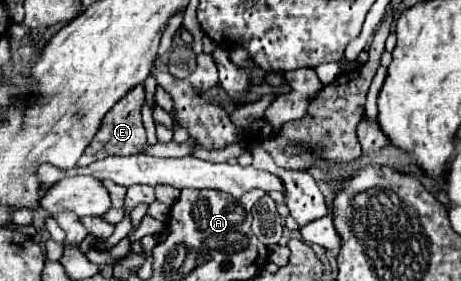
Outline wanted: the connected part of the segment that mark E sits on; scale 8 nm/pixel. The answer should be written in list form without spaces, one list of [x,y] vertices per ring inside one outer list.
[[[136,85],[128,95],[124,95],[106,113],[106,117],[102,121],[102,127],[99,128],[91,143],[86,147],[84,155],[78,161],[80,167],[86,167],[86,165],[94,163],[96,159],[102,159],[102,157],[108,157],[108,155],[132,155],[132,153],[140,153],[146,147],[146,132],[142,119],[140,119],[142,101],[144,101],[144,87]]]

